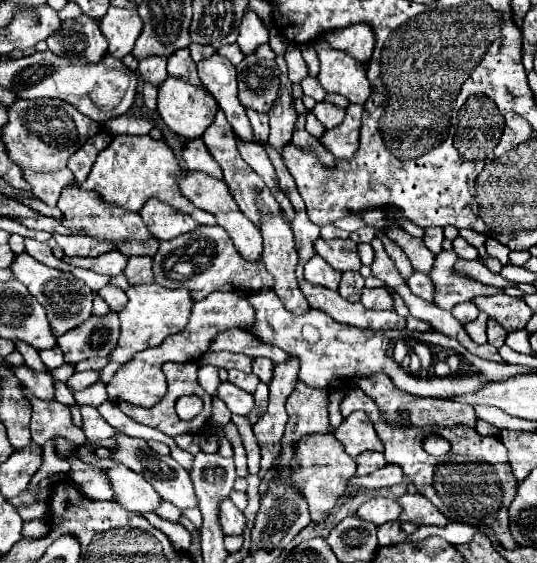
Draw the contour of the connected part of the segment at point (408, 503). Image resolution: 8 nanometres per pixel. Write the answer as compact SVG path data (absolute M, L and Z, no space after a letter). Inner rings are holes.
M405 493L399 499L399 505L403 507L401 519L407 519L419 525L447 525L449 523L449 519L421 493L415 493L415 495Z

